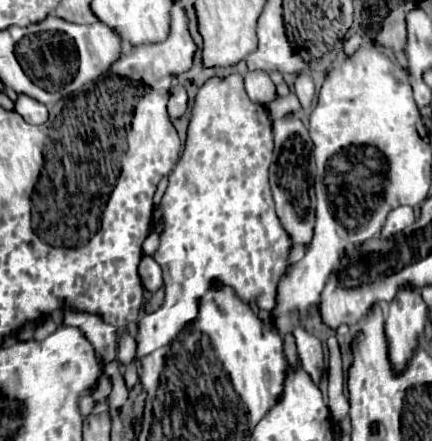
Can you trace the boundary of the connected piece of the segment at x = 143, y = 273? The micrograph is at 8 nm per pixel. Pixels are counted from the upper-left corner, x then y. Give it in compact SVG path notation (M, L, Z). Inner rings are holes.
M144 257L140 263L140 279L148 291L156 291L162 285L162 271L160 265L152 257Z

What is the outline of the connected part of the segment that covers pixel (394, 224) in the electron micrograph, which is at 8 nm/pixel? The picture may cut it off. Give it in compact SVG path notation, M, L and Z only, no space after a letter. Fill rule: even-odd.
M398 207L390 211L390 215L386 217L386 223L382 227L382 237L390 237L408 227L410 223L414 223L414 211L410 207Z

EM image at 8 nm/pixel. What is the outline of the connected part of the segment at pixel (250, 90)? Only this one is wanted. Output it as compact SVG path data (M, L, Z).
M248 71L244 77L244 85L246 85L246 93L250 95L250 99L254 99L254 103L268 105L278 99L276 85L264 71Z

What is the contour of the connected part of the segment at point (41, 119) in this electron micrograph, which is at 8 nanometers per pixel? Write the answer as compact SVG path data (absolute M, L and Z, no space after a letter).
M18 95L18 101L16 101L14 109L30 125L40 125L40 123L46 123L46 119L48 119L46 105L42 105L40 101L36 101L28 95Z

